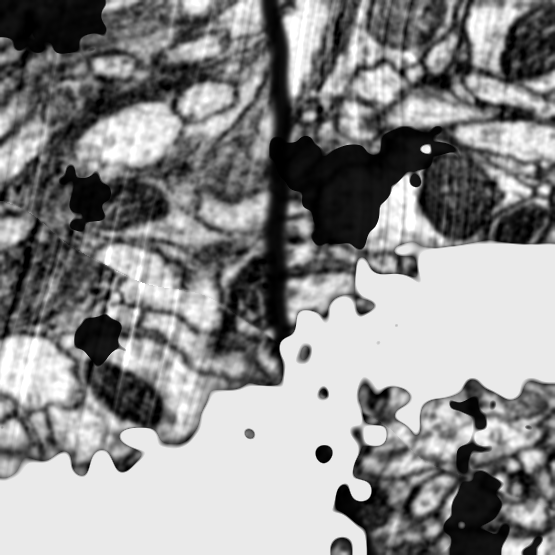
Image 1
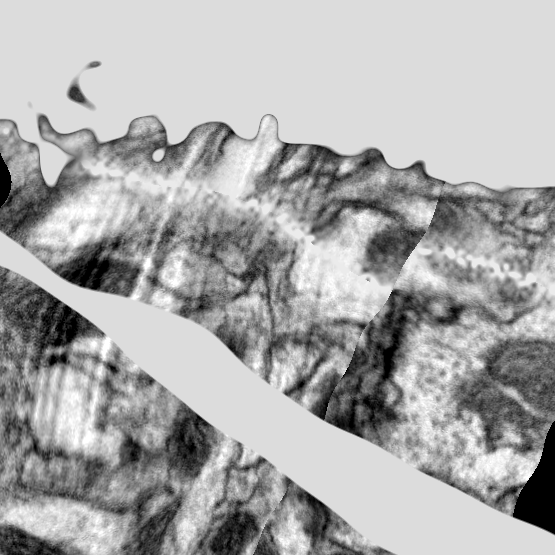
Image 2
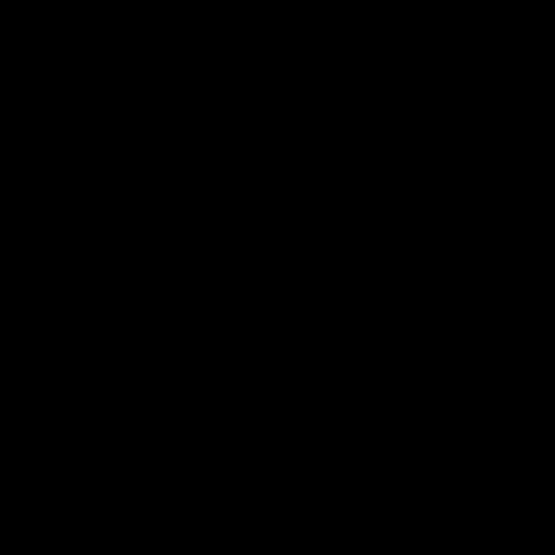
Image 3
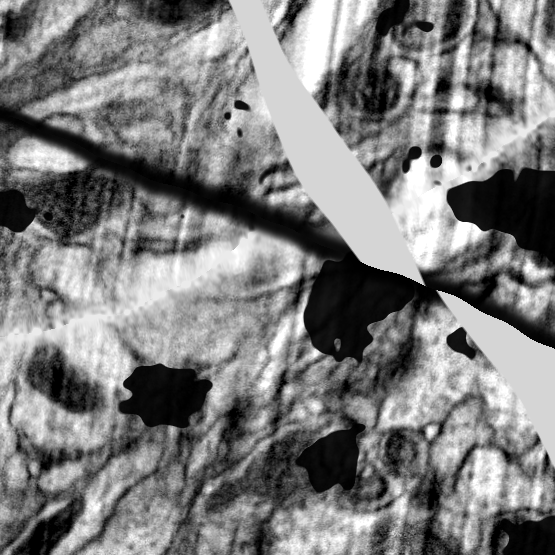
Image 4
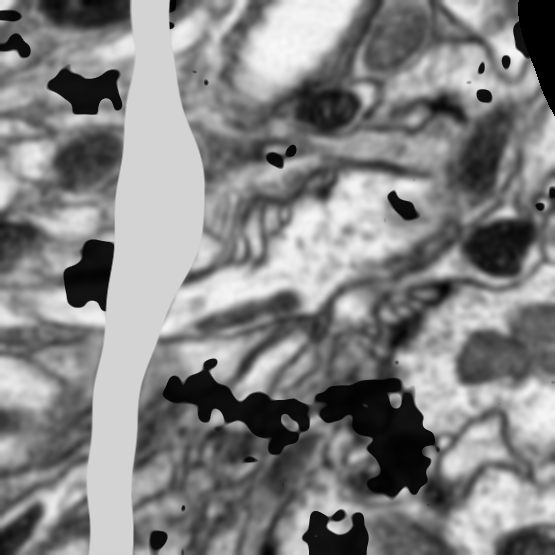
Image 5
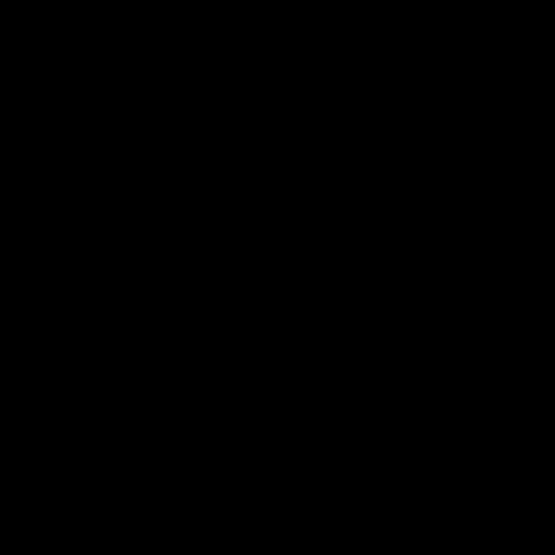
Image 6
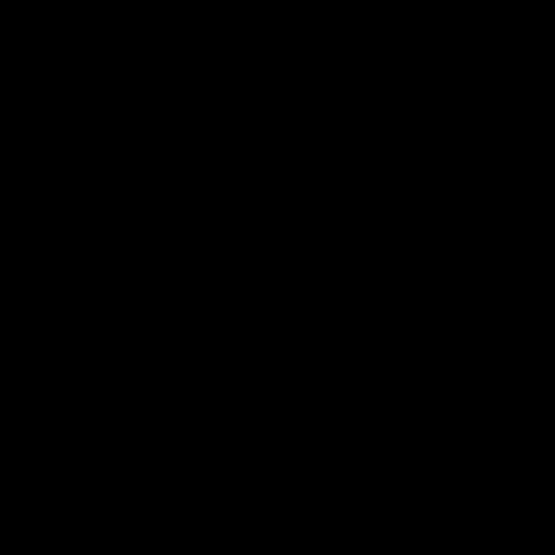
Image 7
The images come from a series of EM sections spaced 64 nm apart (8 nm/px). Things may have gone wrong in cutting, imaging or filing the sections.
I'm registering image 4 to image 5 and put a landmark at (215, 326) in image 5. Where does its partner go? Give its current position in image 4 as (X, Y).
(233, 287)

